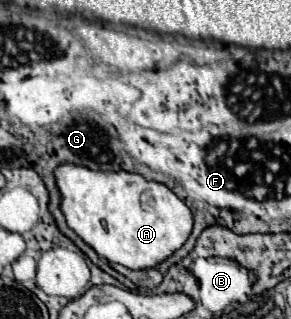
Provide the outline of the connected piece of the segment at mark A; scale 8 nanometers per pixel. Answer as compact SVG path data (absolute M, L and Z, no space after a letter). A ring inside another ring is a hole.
M64 164L56 168L56 184L62 194L62 212L68 220L68 226L90 244L102 258L108 262L122 264L130 270L156 268L160 262L170 258L192 232L192 212L188 206L164 184L150 182L140 174L132 172L92 172L82 166Z

